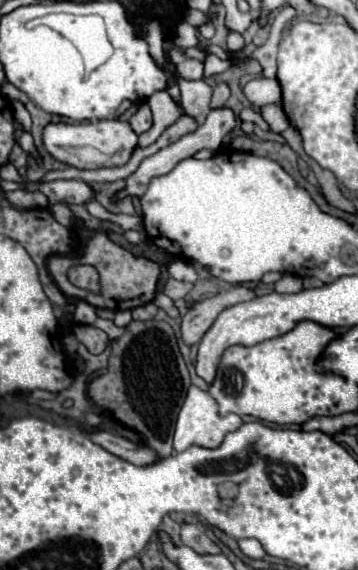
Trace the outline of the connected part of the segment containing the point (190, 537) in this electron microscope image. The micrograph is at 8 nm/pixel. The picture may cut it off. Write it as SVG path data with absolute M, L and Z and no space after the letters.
M182 524L182 542L198 554L222 554L220 546L206 536L206 530L200 524Z

